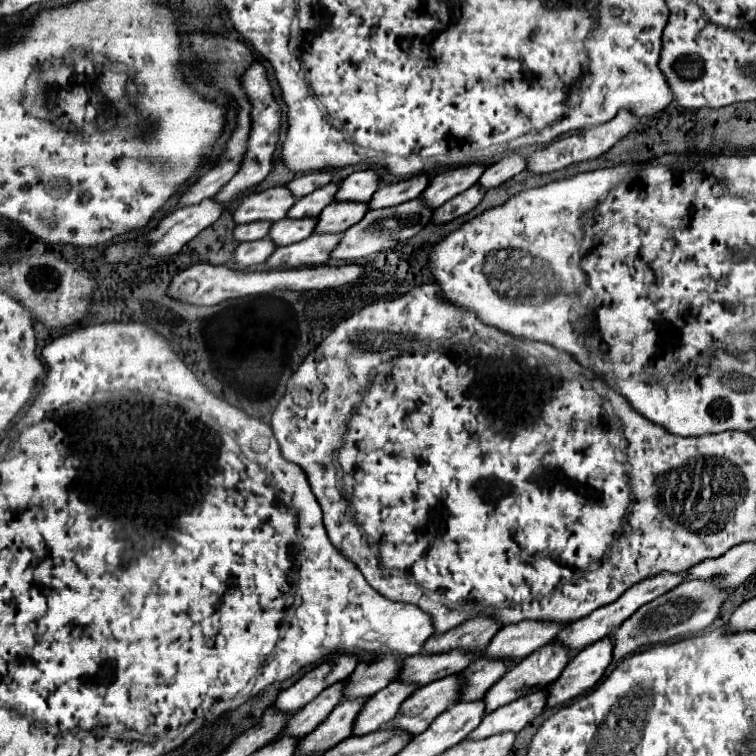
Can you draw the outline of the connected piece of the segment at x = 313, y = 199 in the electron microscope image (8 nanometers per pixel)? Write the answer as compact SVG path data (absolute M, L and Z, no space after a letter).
M330 182L324 188L300 198L288 212L290 218L304 218L304 216L318 216L330 202L336 198L336 188L340 182Z

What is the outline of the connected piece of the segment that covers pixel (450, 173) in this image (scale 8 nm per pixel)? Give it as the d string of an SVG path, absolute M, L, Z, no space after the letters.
M468 164L468 166L454 166L454 168L444 170L442 174L436 174L432 178L428 190L422 192L424 202L432 208L442 206L450 198L458 196L460 192L464 192L472 184L476 184L486 168L488 166L484 166L484 164Z

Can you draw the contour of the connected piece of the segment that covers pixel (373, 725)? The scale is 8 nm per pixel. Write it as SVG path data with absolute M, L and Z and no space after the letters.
M394 680L384 690L370 696L370 700L366 702L366 706L360 710L356 718L356 724L354 724L356 736L376 732L384 728L388 722L392 722L400 710L400 702L412 696L414 690L416 690L416 684L400 684L400 680L398 682Z

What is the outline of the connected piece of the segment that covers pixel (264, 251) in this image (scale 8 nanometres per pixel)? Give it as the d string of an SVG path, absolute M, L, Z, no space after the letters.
M262 238L262 240L254 240L254 242L242 242L236 248L236 260L244 268L256 266L256 264L266 262L274 250L276 250L276 244L270 238Z

